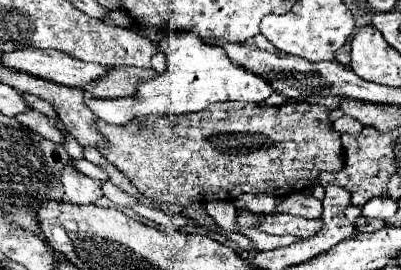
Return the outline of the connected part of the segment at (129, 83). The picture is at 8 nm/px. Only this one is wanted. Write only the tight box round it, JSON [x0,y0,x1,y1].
[83,68,157,98]

